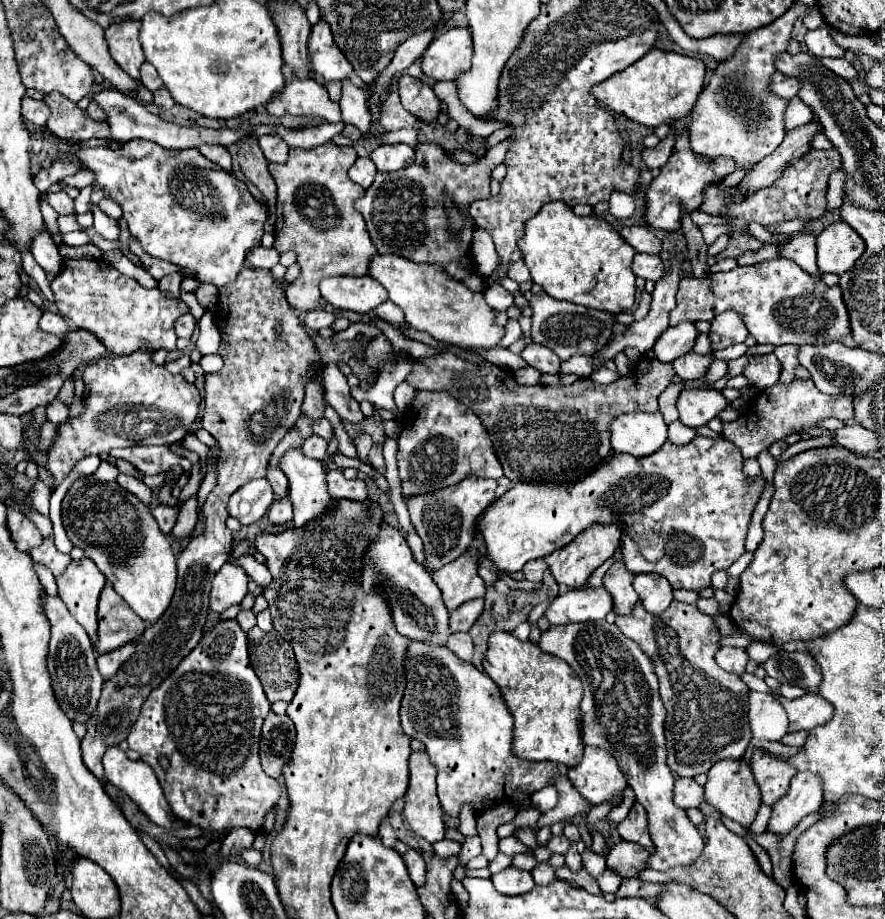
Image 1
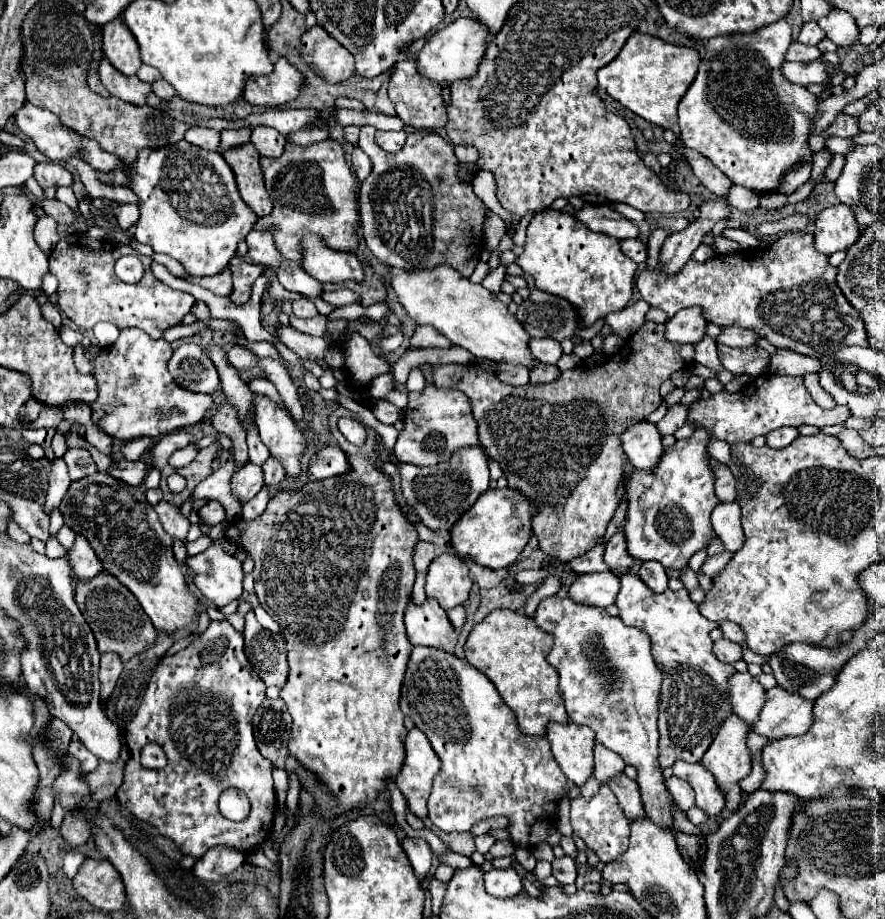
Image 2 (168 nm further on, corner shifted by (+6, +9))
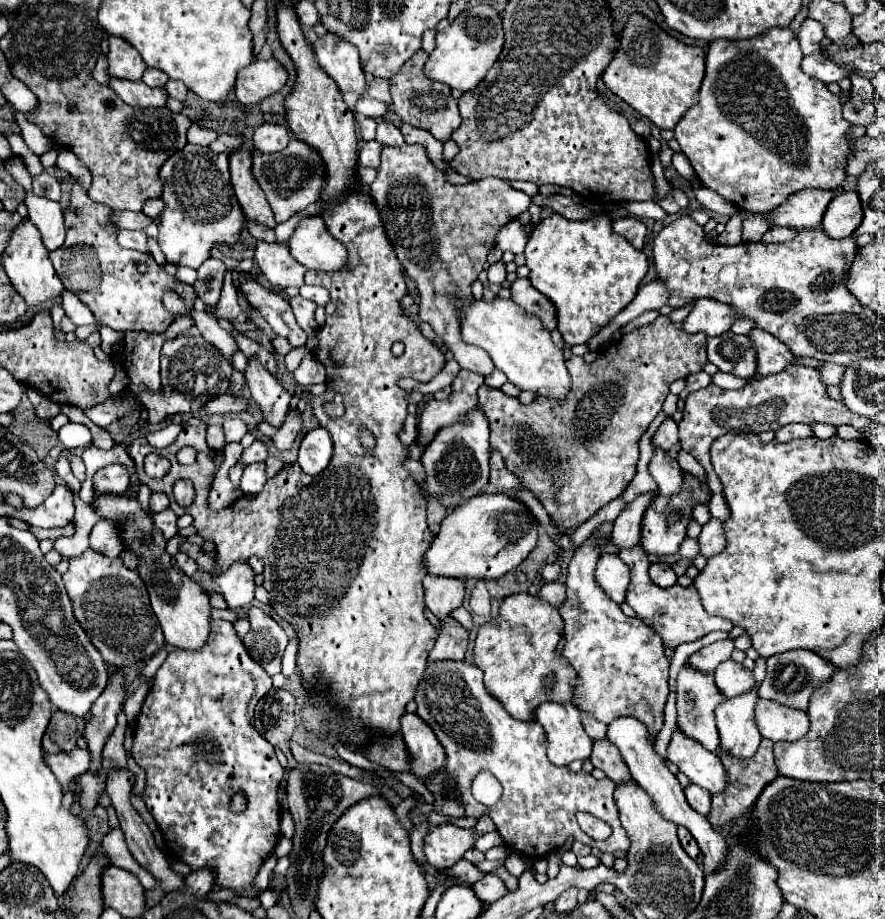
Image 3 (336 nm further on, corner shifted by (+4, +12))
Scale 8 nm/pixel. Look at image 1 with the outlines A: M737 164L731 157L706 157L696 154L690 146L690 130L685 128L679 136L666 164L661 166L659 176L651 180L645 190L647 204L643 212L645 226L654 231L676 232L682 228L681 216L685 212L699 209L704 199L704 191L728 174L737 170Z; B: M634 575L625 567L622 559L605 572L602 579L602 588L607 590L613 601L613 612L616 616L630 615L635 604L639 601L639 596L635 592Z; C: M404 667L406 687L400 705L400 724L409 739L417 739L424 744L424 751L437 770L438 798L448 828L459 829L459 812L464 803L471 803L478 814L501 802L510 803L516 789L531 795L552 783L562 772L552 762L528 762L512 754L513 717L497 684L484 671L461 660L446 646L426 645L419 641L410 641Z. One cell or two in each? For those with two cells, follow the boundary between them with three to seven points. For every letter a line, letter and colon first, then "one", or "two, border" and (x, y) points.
A: one
B: one
C: one

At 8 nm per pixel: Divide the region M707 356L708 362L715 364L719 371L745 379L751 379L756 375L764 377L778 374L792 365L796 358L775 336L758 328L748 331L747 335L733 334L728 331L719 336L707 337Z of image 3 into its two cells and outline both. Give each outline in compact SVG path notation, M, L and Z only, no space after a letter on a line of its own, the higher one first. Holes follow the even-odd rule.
M758 328L748 331L746 335L756 357L756 375L764 377L778 374L792 365L796 358L787 346L779 342L775 336Z
M728 331L707 337L707 356L708 362L715 364L721 372L745 379L756 376L756 357L746 335Z

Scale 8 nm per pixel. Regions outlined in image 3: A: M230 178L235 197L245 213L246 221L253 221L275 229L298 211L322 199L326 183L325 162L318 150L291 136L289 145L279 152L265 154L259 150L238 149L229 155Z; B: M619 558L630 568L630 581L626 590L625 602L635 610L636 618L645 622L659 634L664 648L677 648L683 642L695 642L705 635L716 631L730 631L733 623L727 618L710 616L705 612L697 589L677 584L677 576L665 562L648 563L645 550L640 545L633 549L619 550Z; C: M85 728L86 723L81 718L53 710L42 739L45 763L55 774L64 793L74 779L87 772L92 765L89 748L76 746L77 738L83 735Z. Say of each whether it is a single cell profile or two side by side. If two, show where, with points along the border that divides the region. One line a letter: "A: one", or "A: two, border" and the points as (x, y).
A: two, border (252, 151), (252, 176), (261, 188), (271, 208), (273, 217), (278, 222)
B: two, border (649, 564), (647, 566), (648, 576), (656, 585), (668, 588), (676, 583)
C: two, border (75, 746), (68, 751), (44, 753)

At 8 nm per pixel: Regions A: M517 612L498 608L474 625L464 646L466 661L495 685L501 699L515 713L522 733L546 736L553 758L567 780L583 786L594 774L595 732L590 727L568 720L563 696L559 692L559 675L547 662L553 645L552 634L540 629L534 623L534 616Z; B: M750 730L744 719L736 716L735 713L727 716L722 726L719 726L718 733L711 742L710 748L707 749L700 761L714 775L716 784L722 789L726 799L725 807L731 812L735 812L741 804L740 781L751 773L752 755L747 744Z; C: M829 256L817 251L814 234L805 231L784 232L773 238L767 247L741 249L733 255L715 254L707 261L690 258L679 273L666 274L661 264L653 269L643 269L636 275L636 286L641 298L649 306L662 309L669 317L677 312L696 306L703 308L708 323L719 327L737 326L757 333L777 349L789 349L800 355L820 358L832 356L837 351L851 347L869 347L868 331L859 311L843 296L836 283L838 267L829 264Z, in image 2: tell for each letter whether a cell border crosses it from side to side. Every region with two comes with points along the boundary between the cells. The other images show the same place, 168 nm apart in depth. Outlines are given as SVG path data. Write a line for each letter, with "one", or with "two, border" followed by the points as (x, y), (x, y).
A: two, border (568, 722), (551, 720), (546, 725), (545, 735)
B: one
C: one

